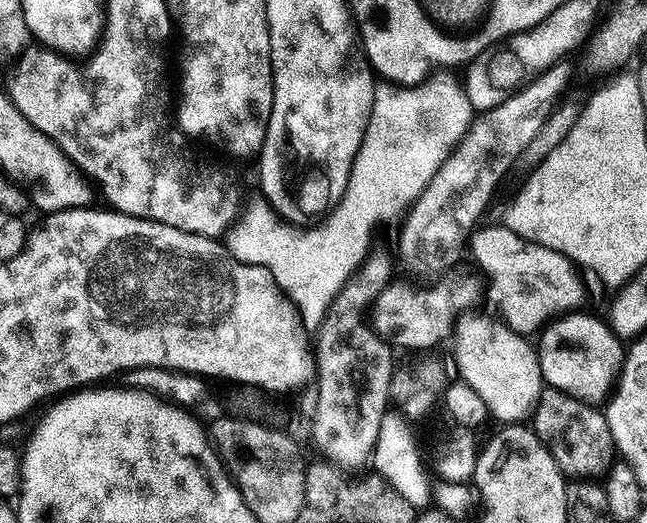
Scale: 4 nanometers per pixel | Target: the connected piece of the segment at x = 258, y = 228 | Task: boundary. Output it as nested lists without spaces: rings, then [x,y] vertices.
[[[459,79],[457,80],[438,80],[434,84],[427,85],[427,88],[421,89],[420,94],[416,90],[412,90],[405,93],[402,100],[396,100],[396,96],[380,96],[380,104],[374,104],[376,108],[376,116],[384,116],[384,104],[388,104],[388,116],[404,116],[404,124],[384,124],[384,120],[376,120],[376,116],[370,114],[370,122],[366,126],[366,134],[362,138],[362,146],[358,150],[358,154],[354,158],[352,163],[352,173],[348,179],[348,185],[346,190],[342,194],[339,204],[328,214],[327,218],[323,221],[322,226],[324,228],[317,227],[315,230],[295,230],[293,227],[285,224],[279,216],[273,212],[272,207],[268,204],[267,200],[263,198],[257,198],[253,202],[252,206],[248,210],[248,217],[243,220],[239,225],[240,233],[233,238],[232,241],[227,241],[226,247],[232,256],[238,262],[243,264],[253,264],[254,266],[262,266],[266,270],[270,270],[270,274],[274,278],[274,282],[278,282],[278,286],[284,291],[284,295],[292,301],[293,307],[296,308],[299,313],[301,323],[304,324],[305,329],[315,330],[319,328],[322,318],[326,314],[326,310],[332,302],[334,302],[336,295],[343,290],[344,285],[348,283],[353,277],[357,275],[358,269],[365,263],[366,257],[364,255],[368,252],[368,247],[372,244],[372,235],[376,232],[376,227],[379,224],[388,224],[391,220],[399,221],[401,217],[408,212],[412,207],[413,202],[422,194],[422,190],[426,190],[426,186],[430,182],[430,178],[434,178],[434,174],[438,174],[438,170],[442,166],[442,162],[446,162],[448,155],[455,150],[460,139],[462,139],[466,133],[468,133],[468,127],[471,126],[474,119],[474,109],[467,92],[464,91],[464,85]]]

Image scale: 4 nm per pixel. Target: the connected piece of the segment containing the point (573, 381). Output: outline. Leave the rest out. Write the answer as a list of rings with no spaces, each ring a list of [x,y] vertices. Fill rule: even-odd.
[[[573,310],[563,316],[549,320],[543,326],[538,339],[540,339],[540,344],[538,340],[535,350],[547,387],[557,388],[559,392],[570,394],[570,398],[578,398],[593,406],[603,405],[612,395],[620,370],[624,366],[626,348],[621,337],[617,336],[605,321],[603,324],[598,317],[587,316],[584,310]]]

